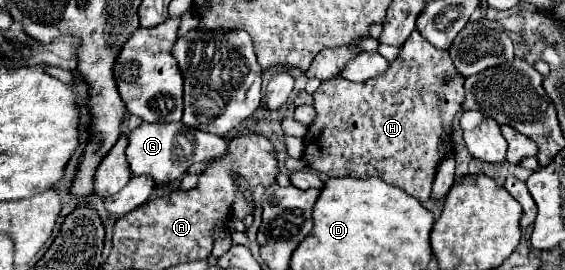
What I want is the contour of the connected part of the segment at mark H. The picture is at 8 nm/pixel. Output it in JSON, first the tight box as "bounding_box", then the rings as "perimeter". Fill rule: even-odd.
{"bounding_box":[302,32,464,202],"perimeter":[[[412,32],[402,44],[400,54],[390,68],[366,82],[348,82],[344,78],[332,78],[318,86],[312,94],[316,118],[310,128],[310,140],[316,142],[318,150],[308,148],[304,142],[302,160],[308,168],[326,176],[352,176],[352,178],[382,178],[388,184],[402,188],[406,194],[420,202],[430,198],[434,174],[440,162],[456,152],[456,142],[452,140],[452,120],[464,104],[464,76],[452,64],[448,50],[438,50],[430,46],[418,32]]]}

